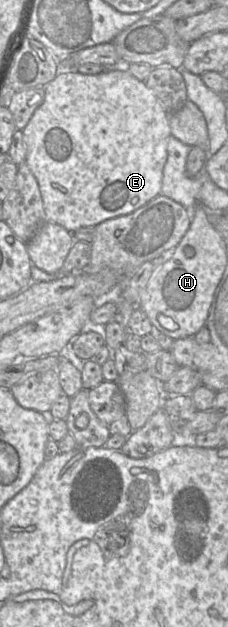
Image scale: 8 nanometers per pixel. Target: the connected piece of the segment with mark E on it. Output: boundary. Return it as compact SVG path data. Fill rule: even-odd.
M114 65L95 75L81 74L76 70L61 70L44 87L44 91L43 103L35 110L22 133L26 147L25 163L38 182L47 222L58 224L74 233L80 228L96 227L107 219L130 214L161 194L163 169L167 161L168 140L171 136L170 114L146 83L128 71L128 65Z

